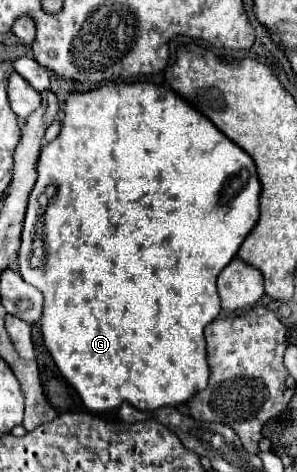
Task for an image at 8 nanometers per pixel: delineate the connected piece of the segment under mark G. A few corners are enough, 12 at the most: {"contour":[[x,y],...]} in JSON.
{"contour":[[69,92],[19,270],[93,412],[205,388],[253,158]]}

